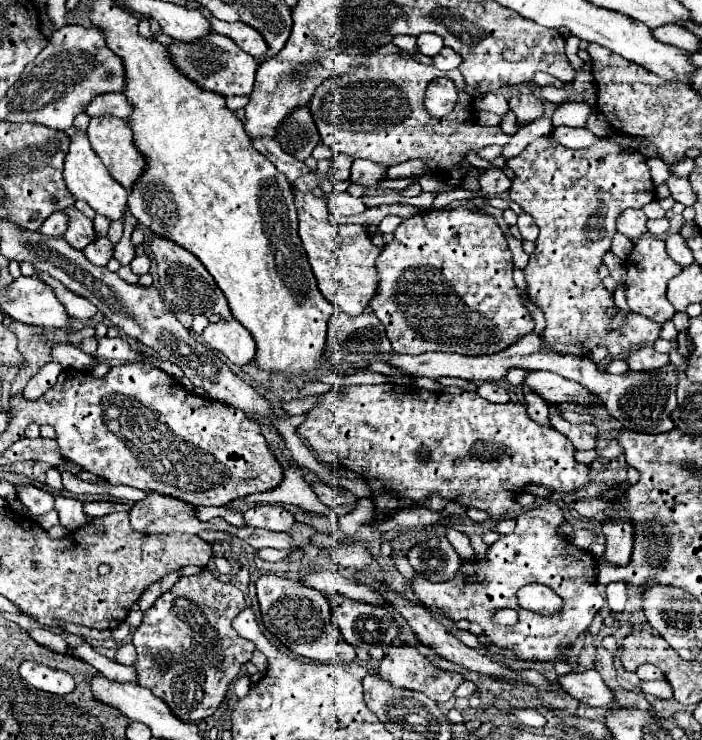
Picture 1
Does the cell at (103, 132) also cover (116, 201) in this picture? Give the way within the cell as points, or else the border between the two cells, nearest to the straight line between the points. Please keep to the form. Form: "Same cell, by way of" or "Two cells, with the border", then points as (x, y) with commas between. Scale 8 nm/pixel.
Two cells, with the border (85, 132), (90, 139), (92, 150), (100, 157), (112, 178), (129, 193)

